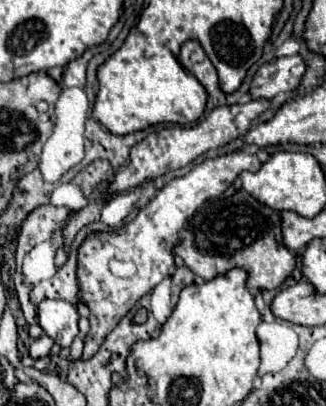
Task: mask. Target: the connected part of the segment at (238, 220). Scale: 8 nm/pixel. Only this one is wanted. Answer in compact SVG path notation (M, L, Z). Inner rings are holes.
M245 189L229 197L207 201L181 233L175 255L203 281L209 281L233 267L247 271L251 289L277 289L295 269L295 255L281 243L279 211L261 205Z

